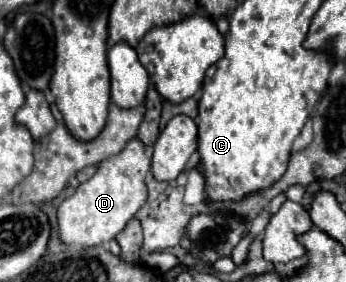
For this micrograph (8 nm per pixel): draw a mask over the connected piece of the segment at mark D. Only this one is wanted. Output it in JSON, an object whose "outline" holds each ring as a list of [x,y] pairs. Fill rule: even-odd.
{"outline":[[[133,139],[125,145],[125,149],[103,161],[97,173],[77,187],[77,191],[67,197],[57,207],[57,225],[59,239],[63,245],[79,245],[79,247],[95,247],[105,241],[111,241],[125,229],[129,219],[141,209],[147,201],[145,175],[151,169],[151,149],[147,149],[139,139]]]}

